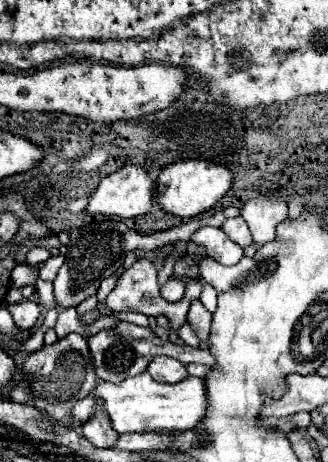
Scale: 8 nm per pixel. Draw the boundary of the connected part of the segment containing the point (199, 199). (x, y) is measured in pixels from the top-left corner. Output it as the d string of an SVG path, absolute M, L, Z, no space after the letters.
M178 160L166 166L158 176L158 204L180 218L198 216L210 210L230 188L234 174L224 164L208 164L208 160Z

